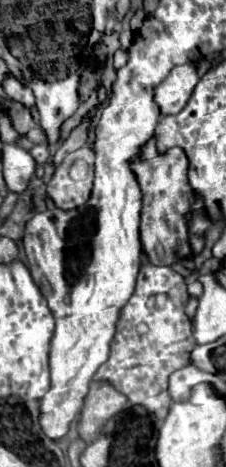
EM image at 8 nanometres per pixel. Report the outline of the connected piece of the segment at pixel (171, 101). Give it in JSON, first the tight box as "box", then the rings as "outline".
{"box":[155,64,199,114],"outline":[[[193,64],[175,66],[159,84],[159,88],[155,88],[155,104],[159,106],[161,114],[179,114],[189,102],[197,82],[199,76]]]}

